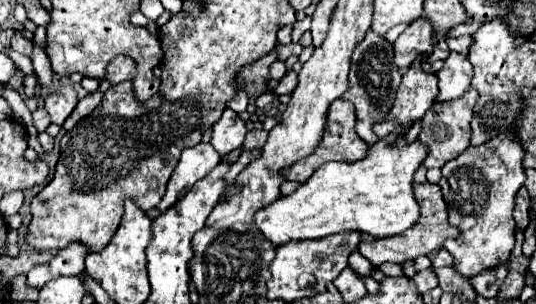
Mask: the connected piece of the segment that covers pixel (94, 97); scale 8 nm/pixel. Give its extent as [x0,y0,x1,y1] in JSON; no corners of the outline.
[63,91,103,129]

